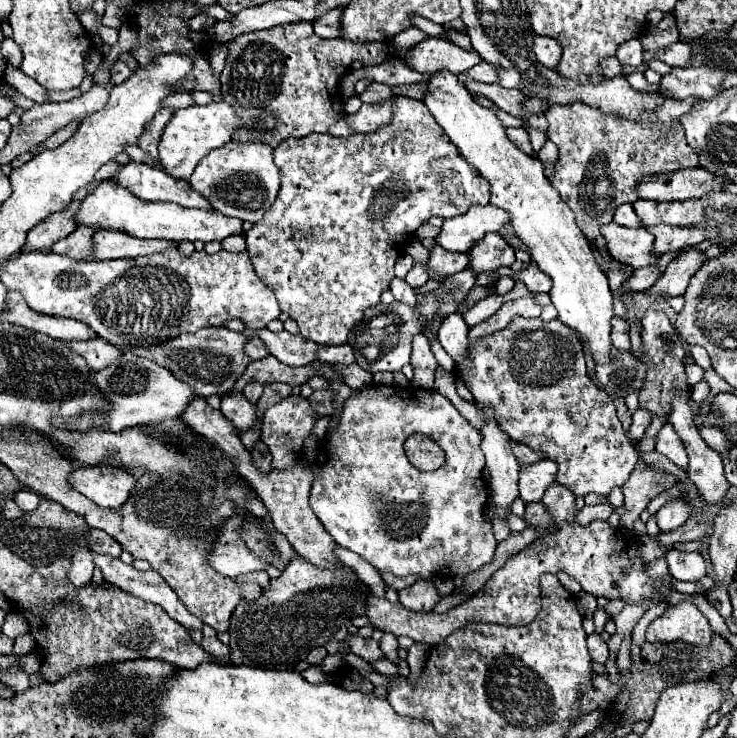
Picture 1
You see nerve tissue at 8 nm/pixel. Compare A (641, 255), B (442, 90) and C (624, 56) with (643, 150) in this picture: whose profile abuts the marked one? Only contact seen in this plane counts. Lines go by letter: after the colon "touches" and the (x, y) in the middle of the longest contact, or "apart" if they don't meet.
A: touches (604, 236)
B: touches (570, 209)
C: apart

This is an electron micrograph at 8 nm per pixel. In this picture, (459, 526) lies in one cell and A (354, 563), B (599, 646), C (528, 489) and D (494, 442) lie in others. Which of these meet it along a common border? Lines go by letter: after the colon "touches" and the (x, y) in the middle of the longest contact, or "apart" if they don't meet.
A: touches (360, 556)
B: apart
C: apart
D: touches (482, 449)

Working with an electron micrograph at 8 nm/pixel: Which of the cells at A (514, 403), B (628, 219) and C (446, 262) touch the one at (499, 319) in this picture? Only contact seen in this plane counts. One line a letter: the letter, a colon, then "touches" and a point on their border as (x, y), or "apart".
A: touches (504, 326)
B: apart
C: apart

